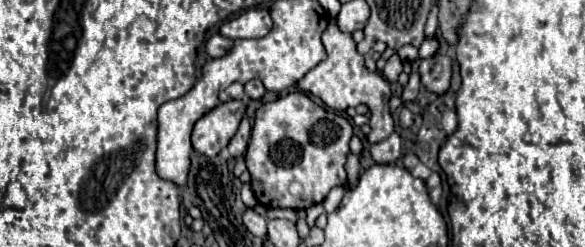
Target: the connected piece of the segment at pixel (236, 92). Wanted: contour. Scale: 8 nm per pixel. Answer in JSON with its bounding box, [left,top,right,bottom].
[220,83,244,101]

